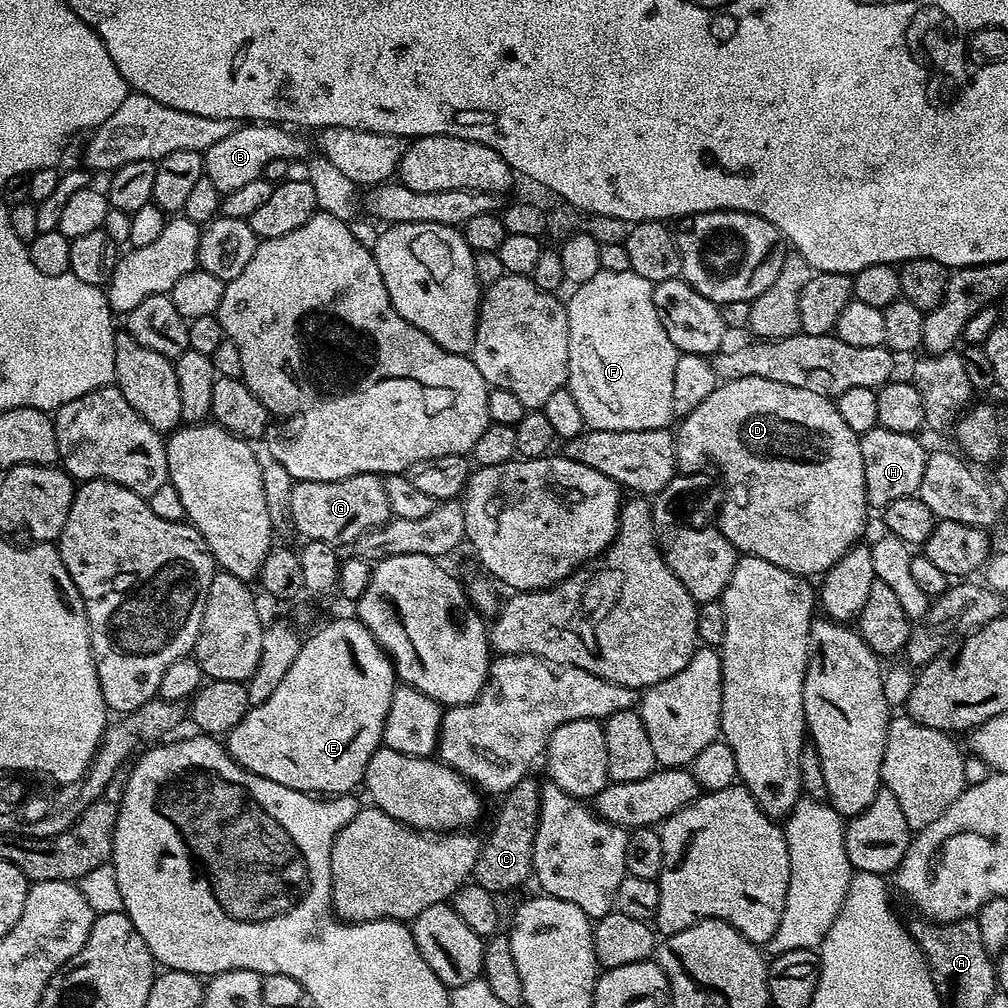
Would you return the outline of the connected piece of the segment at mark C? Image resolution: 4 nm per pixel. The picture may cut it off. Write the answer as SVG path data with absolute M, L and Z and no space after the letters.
M529 774L524 776L519 782L503 793L500 804L500 813L496 816L496 826L492 834L481 843L478 862L474 866L471 879L478 886L482 886L486 891L493 894L500 892L512 892L515 888L523 886L533 875L532 859L534 858L534 834L538 834L538 818L540 817L540 789L541 781L535 780L535 775Z

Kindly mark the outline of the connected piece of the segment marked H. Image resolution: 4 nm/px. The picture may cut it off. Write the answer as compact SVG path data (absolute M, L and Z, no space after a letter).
M874 427L860 436L862 470L866 474L866 498L873 509L882 510L898 498L915 496L922 486L929 449L916 434L897 434L894 430Z

